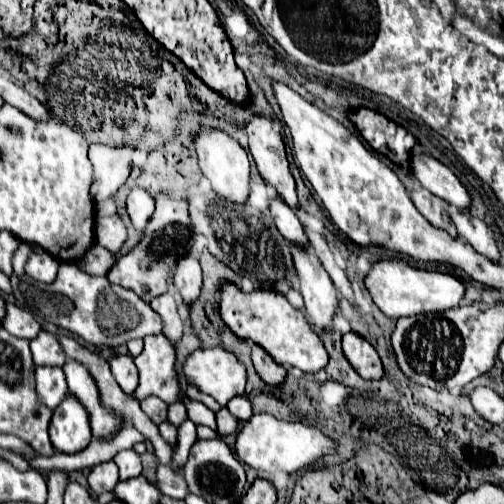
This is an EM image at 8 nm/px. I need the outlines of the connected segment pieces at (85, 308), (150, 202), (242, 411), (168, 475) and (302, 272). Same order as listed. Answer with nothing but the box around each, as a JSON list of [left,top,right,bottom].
[[11,262,161,346],[127,188,155,230],[227,396,251,422],[155,466,189,500],[293,246,339,330]]

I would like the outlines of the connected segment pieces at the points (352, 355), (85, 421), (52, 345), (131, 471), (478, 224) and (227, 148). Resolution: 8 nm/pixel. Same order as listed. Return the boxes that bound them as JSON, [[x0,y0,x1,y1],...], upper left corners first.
[[343,332,383,380],[49,394,91,454],[31,330,67,366],[113,450,141,480],[449,206,499,262],[195,128,249,204]]

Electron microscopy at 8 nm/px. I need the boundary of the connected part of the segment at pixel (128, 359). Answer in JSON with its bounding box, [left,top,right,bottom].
[109,356,137,394]

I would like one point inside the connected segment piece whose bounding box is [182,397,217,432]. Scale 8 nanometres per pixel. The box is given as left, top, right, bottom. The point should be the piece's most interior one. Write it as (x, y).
(197, 412)

